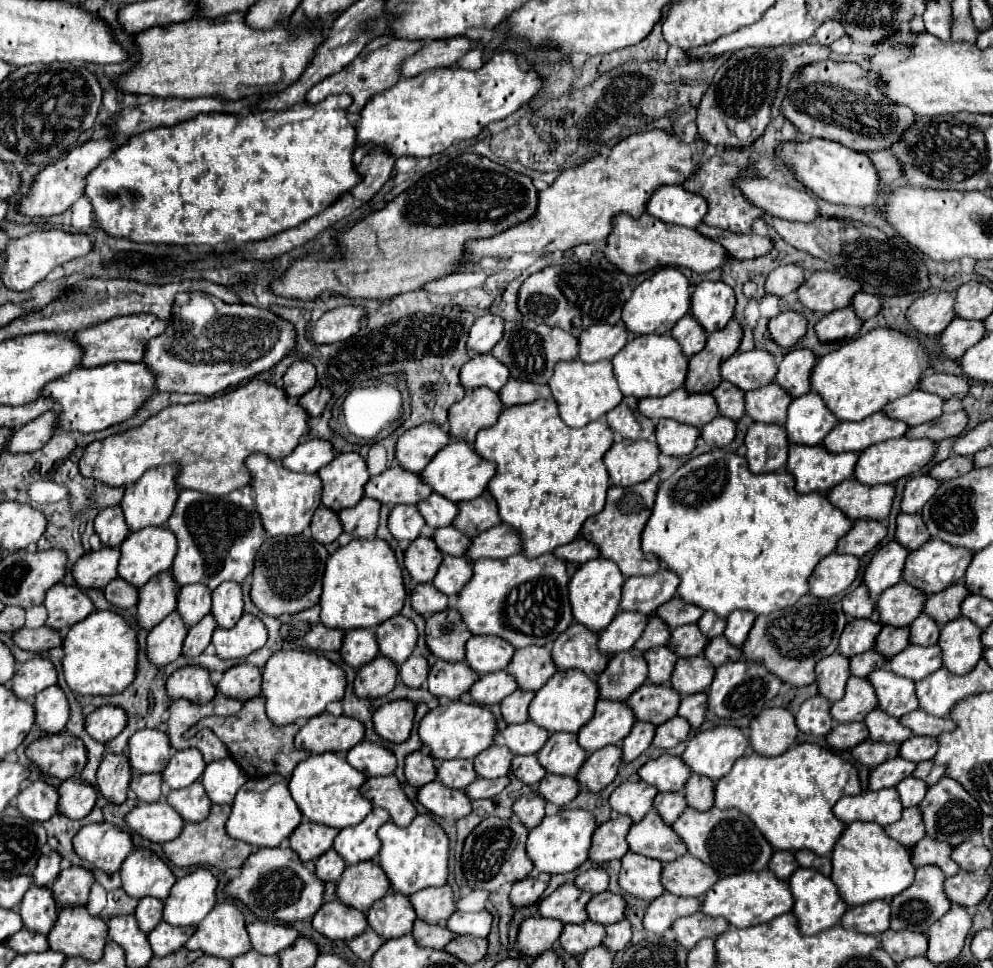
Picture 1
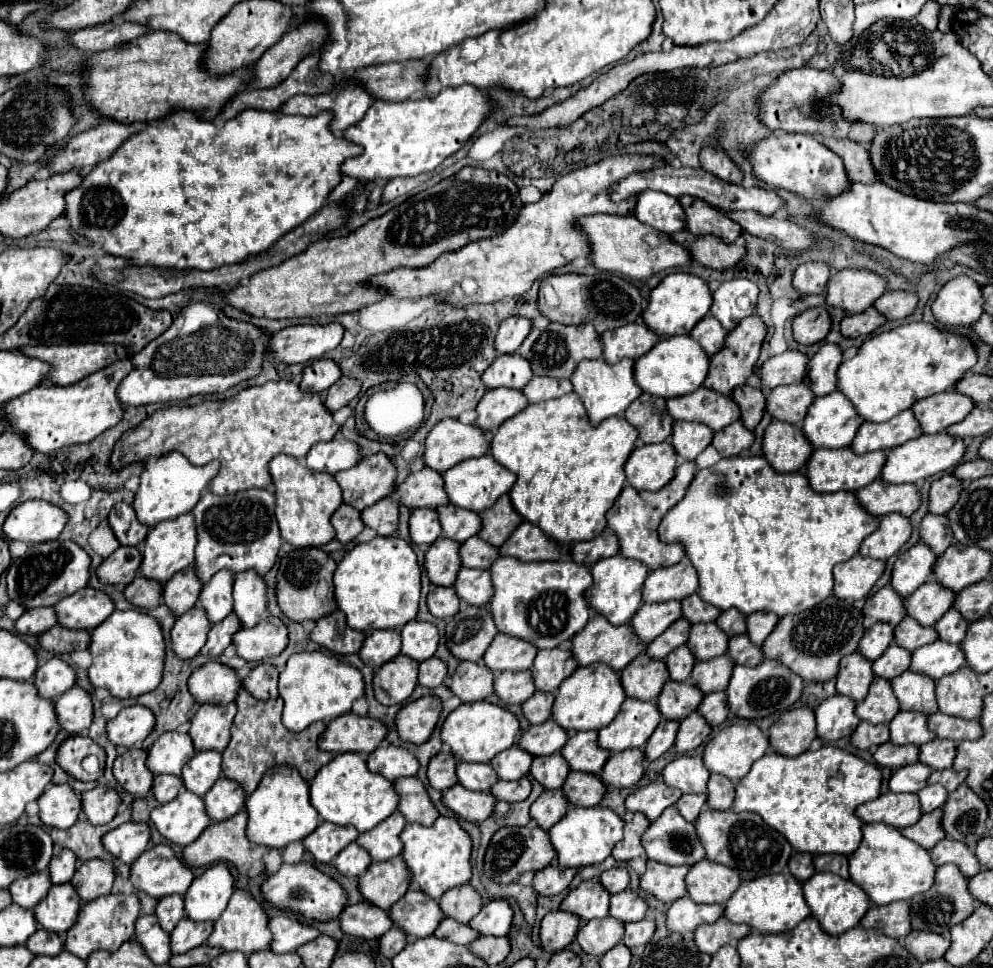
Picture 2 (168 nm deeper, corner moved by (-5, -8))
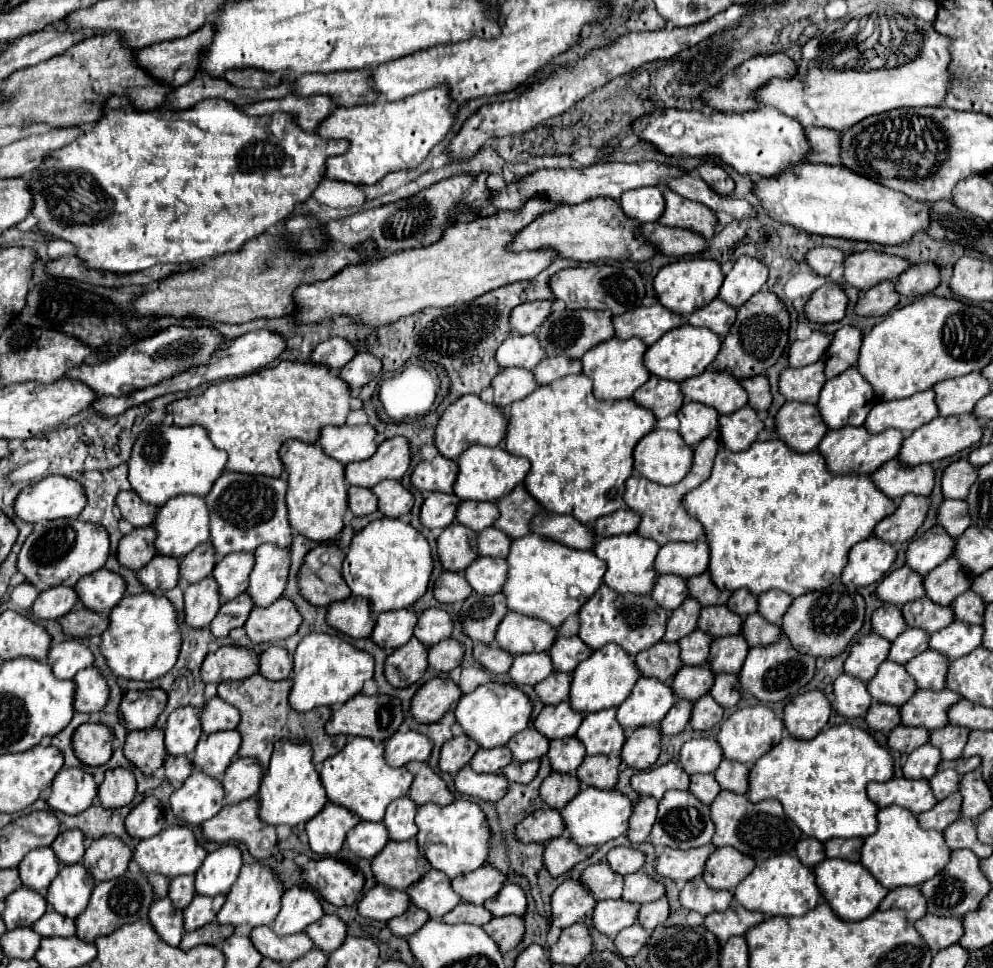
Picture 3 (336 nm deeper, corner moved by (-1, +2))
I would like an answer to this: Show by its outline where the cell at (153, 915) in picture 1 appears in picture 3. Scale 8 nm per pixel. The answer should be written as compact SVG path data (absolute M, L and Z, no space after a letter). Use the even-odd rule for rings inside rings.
M194 875L174 877L174 879L170 881L168 899L172 901L174 909L184 909L184 907L188 907L190 901L194 899Z

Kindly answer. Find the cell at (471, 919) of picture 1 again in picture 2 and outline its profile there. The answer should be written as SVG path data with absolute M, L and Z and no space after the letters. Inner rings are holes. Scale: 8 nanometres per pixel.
M492 899L470 921L470 925L482 935L506 935L512 927L512 919L514 919L514 911L508 899Z

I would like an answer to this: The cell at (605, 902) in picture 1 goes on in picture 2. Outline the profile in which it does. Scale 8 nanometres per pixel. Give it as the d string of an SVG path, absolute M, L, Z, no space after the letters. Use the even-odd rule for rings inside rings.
M622 891L612 895L610 899L610 915L628 923L628 921L640 921L648 913L648 903L640 895L632 891Z

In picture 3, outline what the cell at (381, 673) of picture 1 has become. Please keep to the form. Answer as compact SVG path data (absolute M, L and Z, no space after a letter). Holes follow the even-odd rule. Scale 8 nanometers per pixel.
M412 637L406 645L394 649L384 663L384 677L390 685L404 689L416 683L428 667L428 647Z

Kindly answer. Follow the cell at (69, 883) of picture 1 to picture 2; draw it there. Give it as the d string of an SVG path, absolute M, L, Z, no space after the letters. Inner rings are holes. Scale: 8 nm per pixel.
M106 859L84 861L78 867L72 879L72 885L82 897L82 903L86 903L86 901L94 901L96 897L108 895L112 891L114 877L116 877L116 871L112 861L106 861Z

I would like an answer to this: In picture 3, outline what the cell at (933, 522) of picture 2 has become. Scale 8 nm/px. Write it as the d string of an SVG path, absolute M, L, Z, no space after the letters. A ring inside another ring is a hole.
M956 499L942 501L936 513L936 521L952 539L958 539L958 535L962 535L962 531L966 531L966 527L970 525L970 517L966 515L966 503ZM958 519L960 519L960 531L958 531Z

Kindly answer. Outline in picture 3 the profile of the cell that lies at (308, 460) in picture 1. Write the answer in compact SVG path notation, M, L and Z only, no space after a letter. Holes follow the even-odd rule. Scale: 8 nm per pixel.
M342 425L342 427L322 427L316 445L322 447L326 455L338 459L340 463L364 461L376 451L376 431L370 425Z

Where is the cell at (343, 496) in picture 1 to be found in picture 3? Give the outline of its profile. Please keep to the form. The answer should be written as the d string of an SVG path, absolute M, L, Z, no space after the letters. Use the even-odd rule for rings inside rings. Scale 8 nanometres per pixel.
M392 437L378 445L378 451L358 463L346 465L346 483L354 487L372 489L386 479L402 479L410 463L410 449L404 437Z

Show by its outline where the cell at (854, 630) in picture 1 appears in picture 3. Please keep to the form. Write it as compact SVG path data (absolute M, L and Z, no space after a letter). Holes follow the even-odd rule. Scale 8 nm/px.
M886 603L872 613L872 633L882 635L886 641L894 641L904 629L906 623L902 623L902 613L896 605Z

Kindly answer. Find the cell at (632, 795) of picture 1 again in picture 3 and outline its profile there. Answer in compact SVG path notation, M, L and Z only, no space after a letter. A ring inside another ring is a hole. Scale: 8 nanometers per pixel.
M674 761L650 771L640 771L630 779L630 785L638 795L648 795L658 801L670 789L688 789L688 783L690 777Z

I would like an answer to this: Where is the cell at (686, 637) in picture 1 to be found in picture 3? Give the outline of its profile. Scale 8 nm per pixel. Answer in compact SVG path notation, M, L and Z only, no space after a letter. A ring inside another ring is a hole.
M714 605L714 607L702 607L700 619L698 619L698 629L708 633L710 637L728 637L728 635L738 635L742 629L742 619L728 611L724 605Z

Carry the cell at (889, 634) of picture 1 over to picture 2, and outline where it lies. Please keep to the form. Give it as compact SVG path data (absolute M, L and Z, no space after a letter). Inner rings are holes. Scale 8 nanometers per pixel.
M904 617L894 629L894 641L908 651L916 651L918 647L934 643L936 639L938 633L934 633L932 627L922 627L912 617Z

